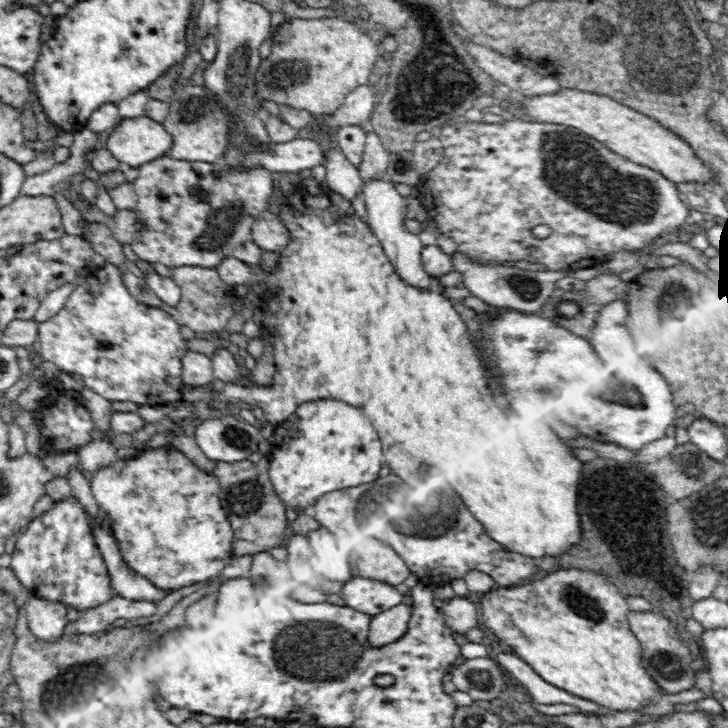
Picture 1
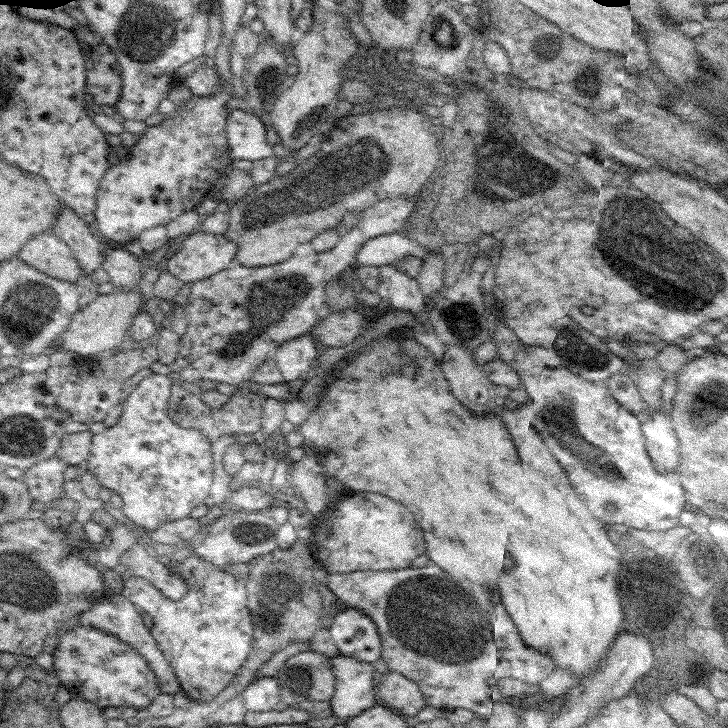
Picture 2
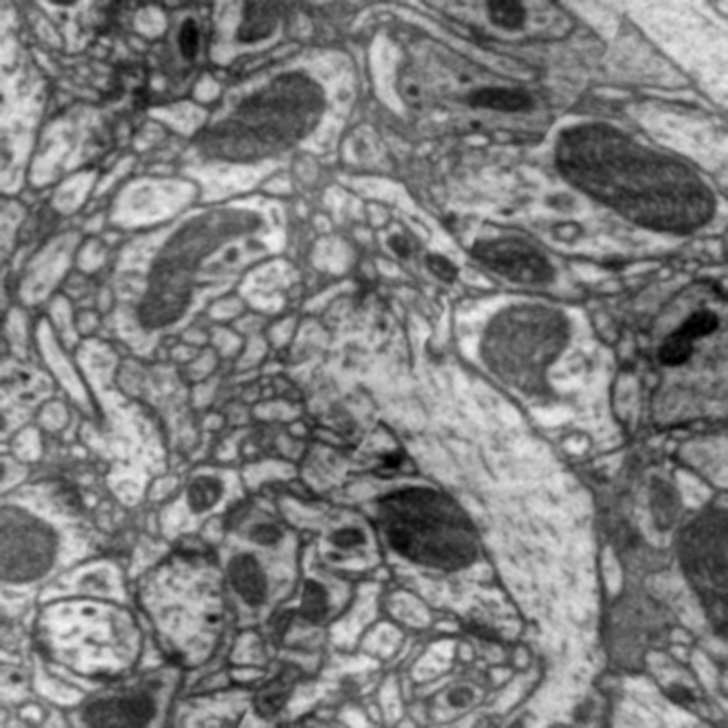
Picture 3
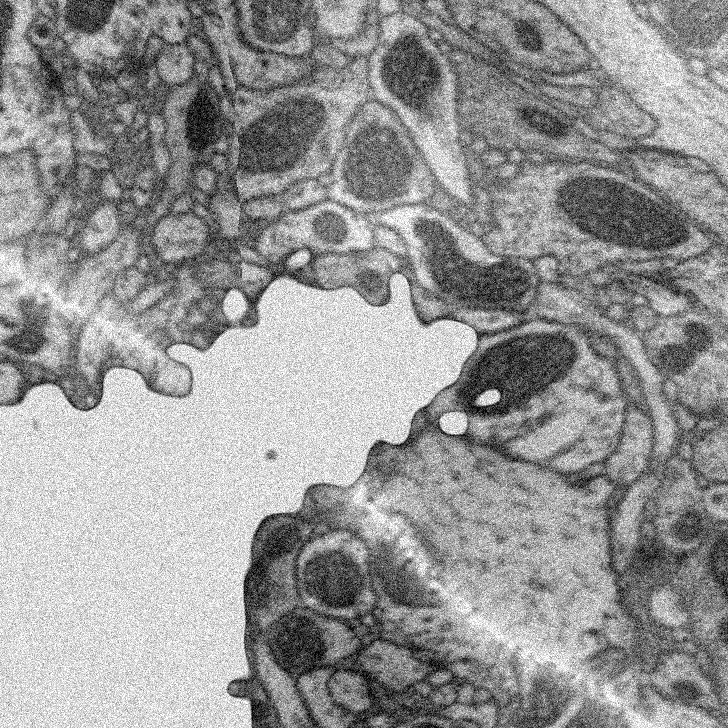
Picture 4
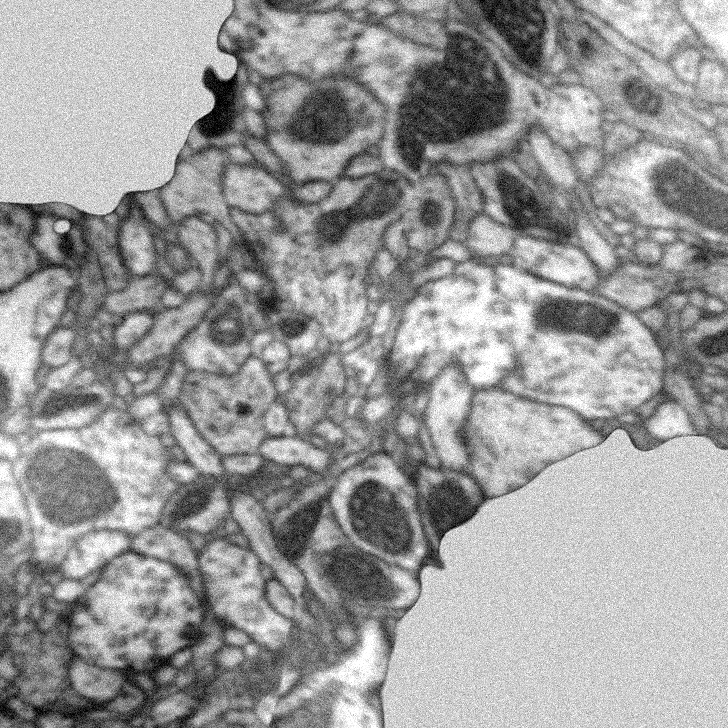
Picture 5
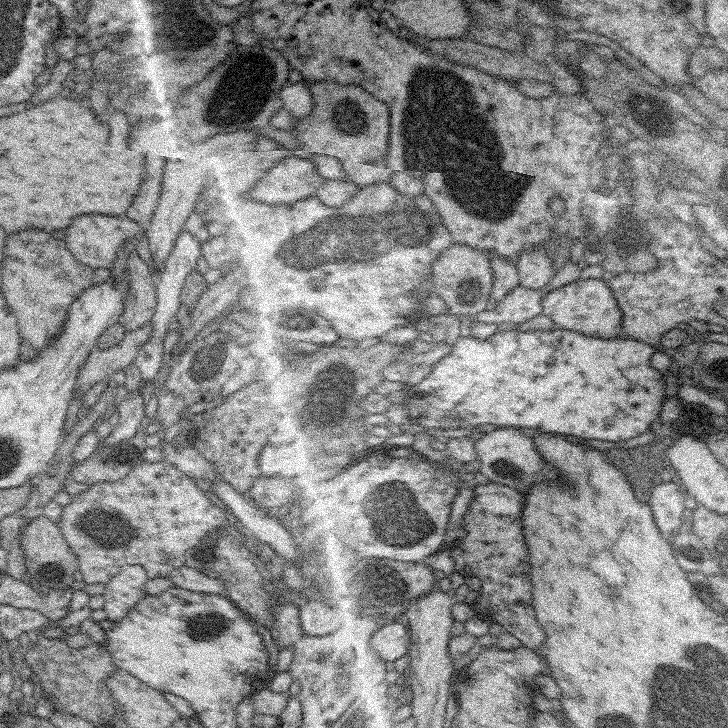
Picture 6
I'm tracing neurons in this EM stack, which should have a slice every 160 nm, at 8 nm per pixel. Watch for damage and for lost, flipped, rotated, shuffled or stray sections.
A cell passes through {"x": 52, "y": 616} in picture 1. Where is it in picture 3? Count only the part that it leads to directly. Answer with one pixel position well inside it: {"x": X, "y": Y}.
{"x": 60, "y": 693}

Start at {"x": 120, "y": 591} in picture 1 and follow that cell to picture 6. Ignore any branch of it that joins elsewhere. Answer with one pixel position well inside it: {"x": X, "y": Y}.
{"x": 127, "y": 586}

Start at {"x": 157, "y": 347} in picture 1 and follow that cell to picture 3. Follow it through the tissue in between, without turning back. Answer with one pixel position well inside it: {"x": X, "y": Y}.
{"x": 130, "y": 440}

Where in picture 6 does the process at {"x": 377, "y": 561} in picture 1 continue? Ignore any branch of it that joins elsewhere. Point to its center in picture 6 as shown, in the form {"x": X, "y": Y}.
{"x": 430, "y": 670}

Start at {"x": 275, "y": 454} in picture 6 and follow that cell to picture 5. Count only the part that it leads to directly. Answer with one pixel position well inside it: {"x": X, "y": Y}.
{"x": 288, "y": 450}

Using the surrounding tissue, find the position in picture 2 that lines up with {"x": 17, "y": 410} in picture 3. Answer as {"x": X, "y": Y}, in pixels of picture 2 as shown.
{"x": 51, "y": 435}

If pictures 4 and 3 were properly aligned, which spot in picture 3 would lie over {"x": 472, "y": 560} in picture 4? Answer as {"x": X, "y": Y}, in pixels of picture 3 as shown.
{"x": 493, "y": 536}

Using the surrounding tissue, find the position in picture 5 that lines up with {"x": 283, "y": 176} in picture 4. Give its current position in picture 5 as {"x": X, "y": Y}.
{"x": 332, "y": 149}

